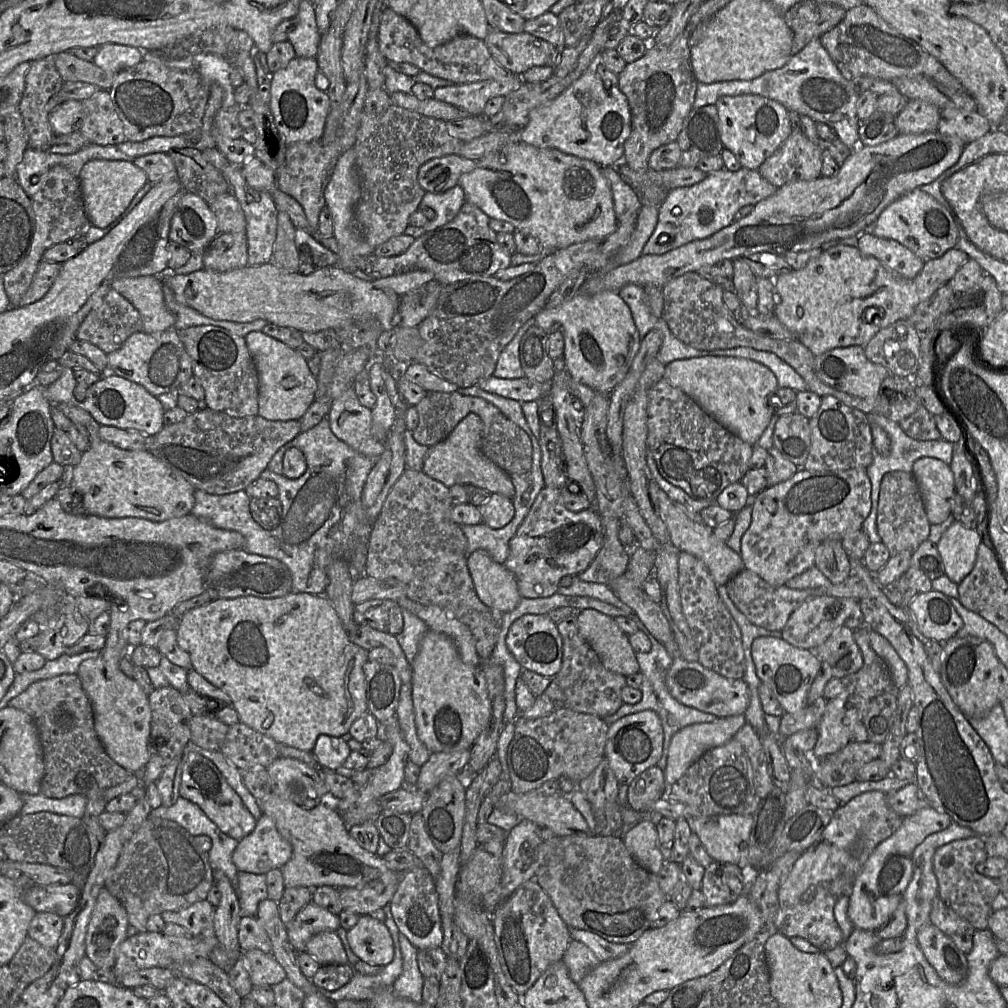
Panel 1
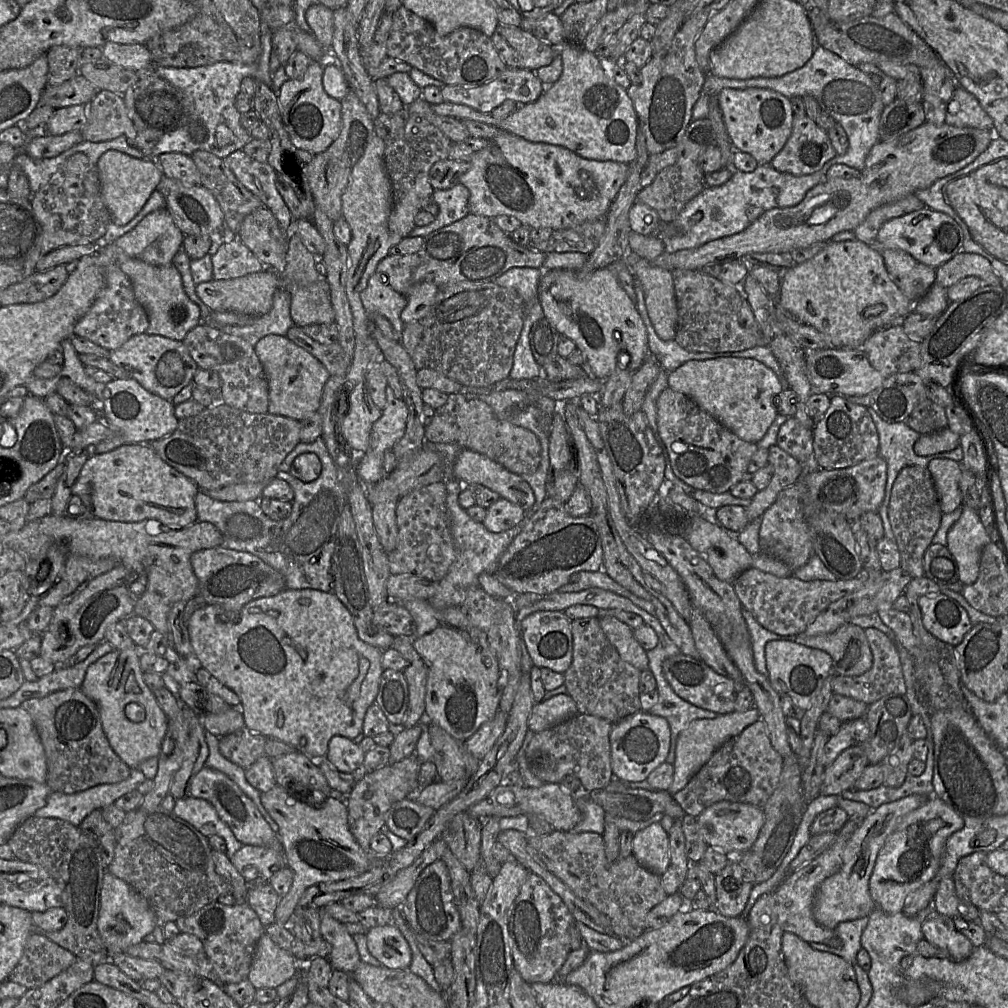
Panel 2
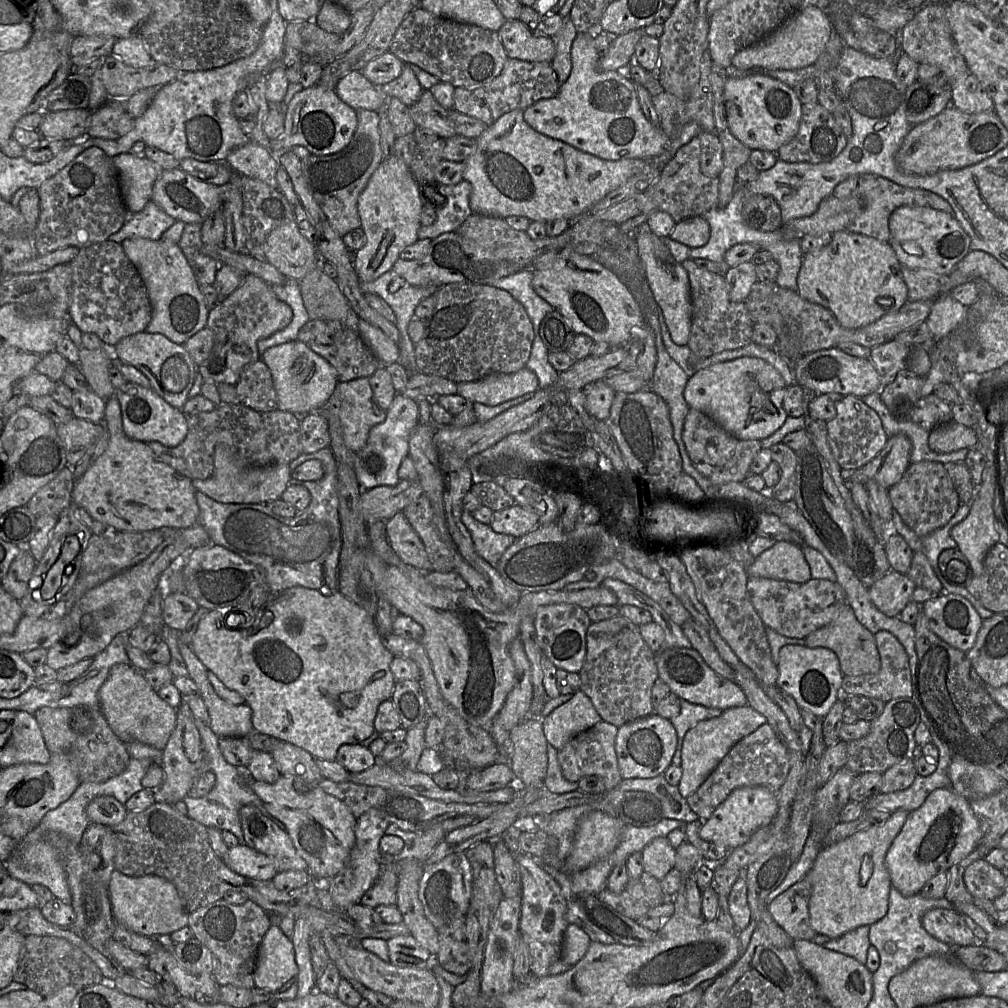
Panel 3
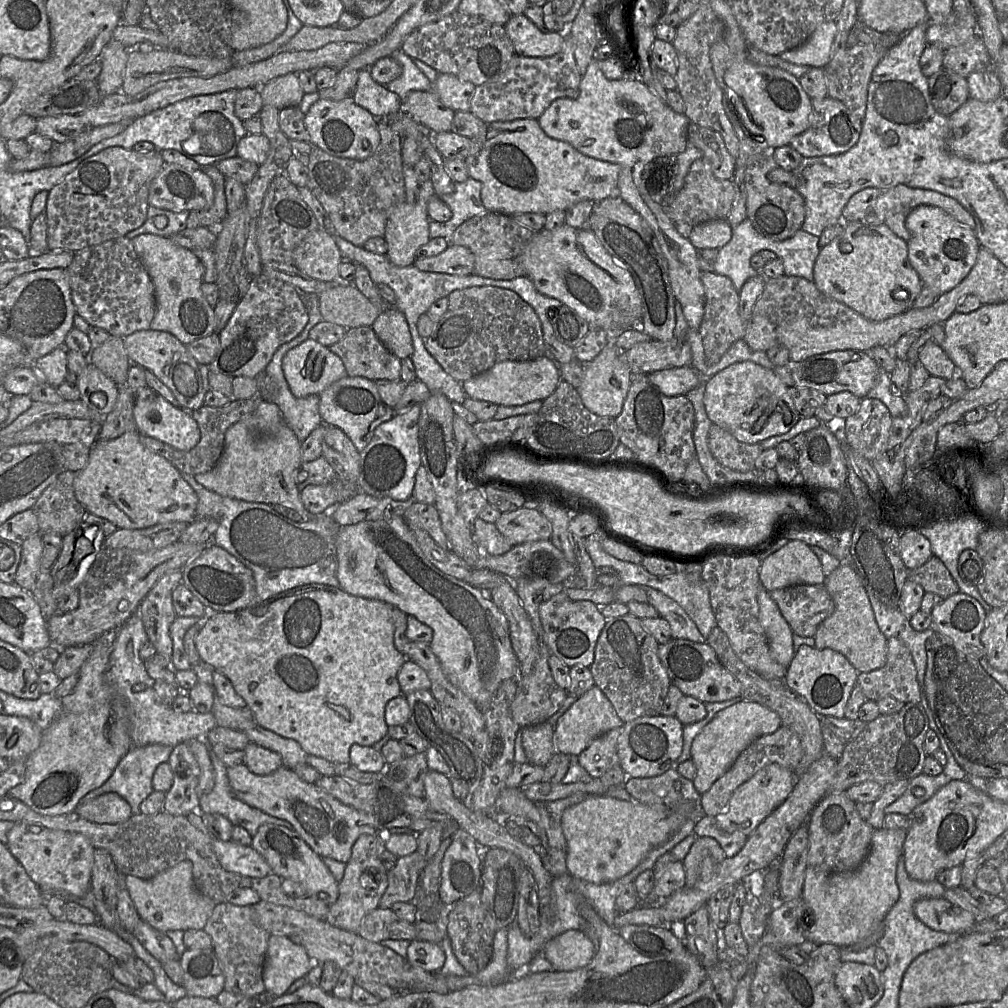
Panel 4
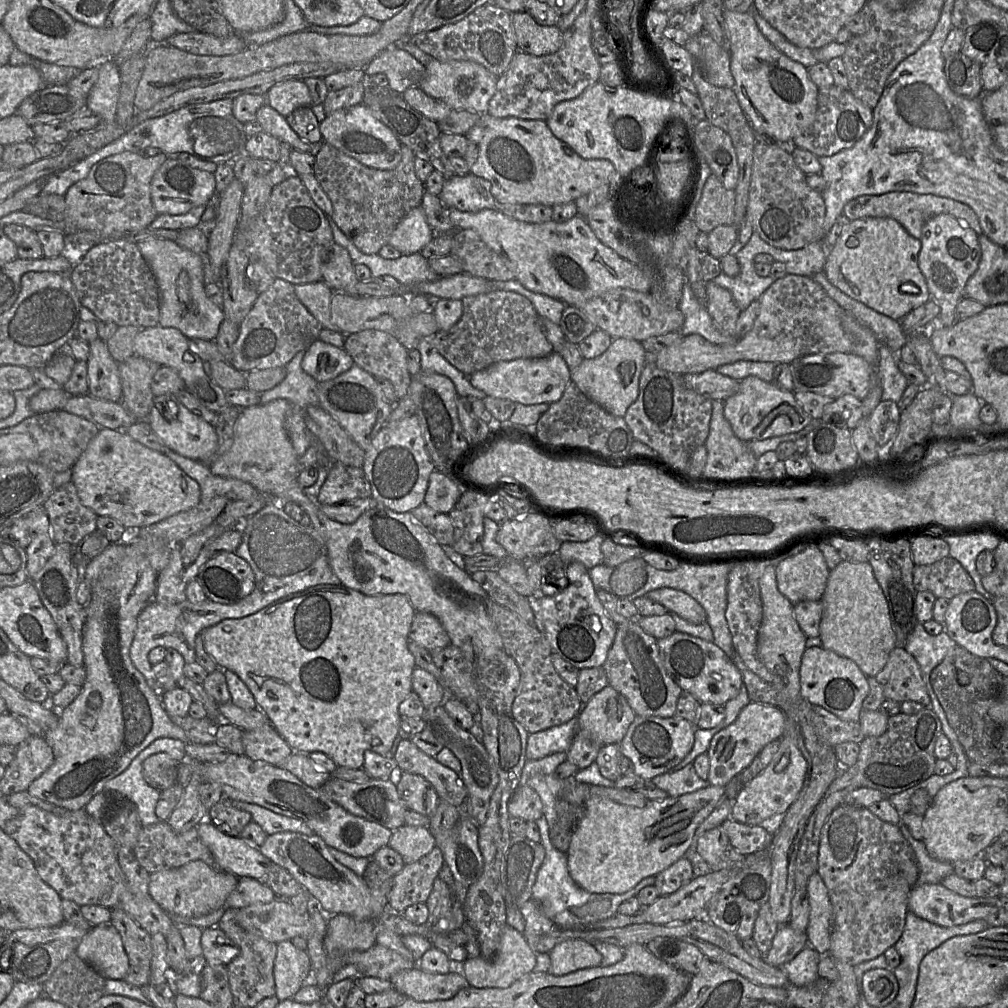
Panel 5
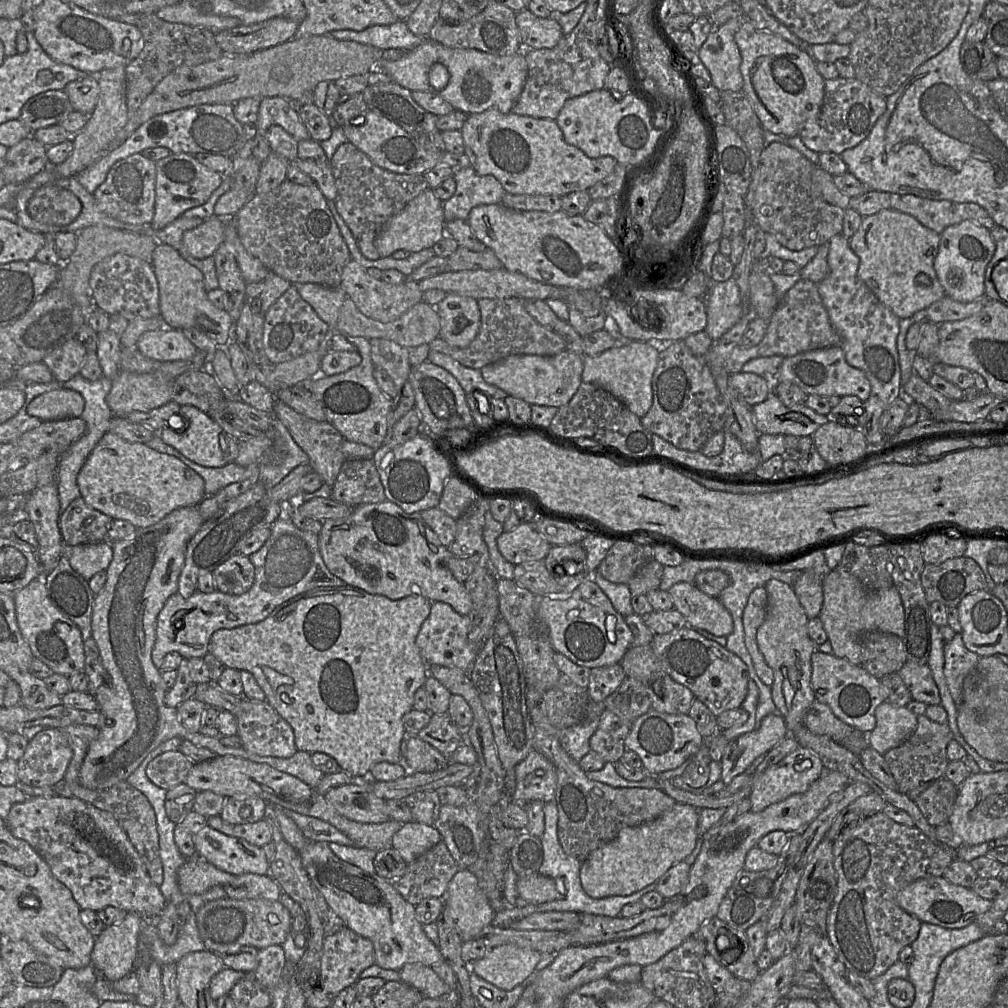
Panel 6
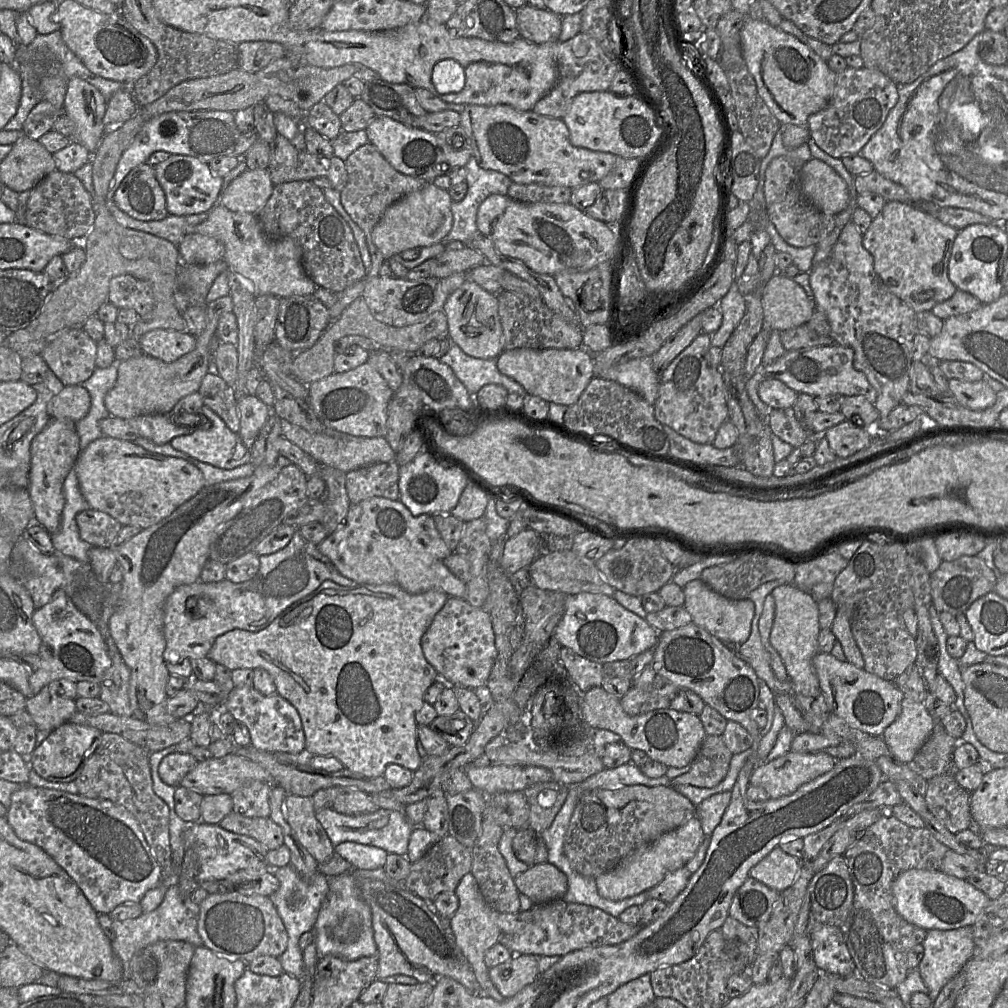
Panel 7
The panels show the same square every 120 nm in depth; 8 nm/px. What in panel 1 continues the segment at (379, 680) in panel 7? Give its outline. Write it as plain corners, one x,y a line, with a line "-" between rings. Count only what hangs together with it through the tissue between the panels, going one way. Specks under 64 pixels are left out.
290,592
285,596
269,599
256,596
244,596
233,599
217,598
206,605
188,610
179,619
176,633
178,645
190,656
192,668
212,685
230,696
231,705
236,710
239,721
253,730
271,737
279,744
312,752
320,735
326,734
341,737
349,732
351,725
358,718
369,711
367,682
363,671
364,664
369,660
369,651
351,641
341,619
326,595

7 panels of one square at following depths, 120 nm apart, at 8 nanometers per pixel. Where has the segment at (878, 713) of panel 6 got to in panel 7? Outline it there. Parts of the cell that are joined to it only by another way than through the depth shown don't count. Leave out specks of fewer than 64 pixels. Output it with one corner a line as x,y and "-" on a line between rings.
904,698
900,714
881,737
895,759
909,763
931,735
936,721
923,702

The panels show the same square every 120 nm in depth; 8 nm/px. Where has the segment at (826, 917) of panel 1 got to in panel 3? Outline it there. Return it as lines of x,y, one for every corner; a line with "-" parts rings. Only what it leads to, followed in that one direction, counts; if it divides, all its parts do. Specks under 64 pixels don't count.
803,878
768,905
774,921
793,940
812,940
818,935
810,925
808,904
811,891
810,881

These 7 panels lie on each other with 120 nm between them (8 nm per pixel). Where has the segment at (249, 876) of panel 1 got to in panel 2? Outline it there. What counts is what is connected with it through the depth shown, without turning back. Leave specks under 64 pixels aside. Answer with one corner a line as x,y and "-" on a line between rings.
247,882
246,903
256,912
264,927
275,922
279,896
269,882

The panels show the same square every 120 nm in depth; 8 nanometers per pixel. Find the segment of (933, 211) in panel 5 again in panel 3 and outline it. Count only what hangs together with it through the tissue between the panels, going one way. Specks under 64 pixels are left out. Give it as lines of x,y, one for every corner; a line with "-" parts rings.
874,174
849,176
835,186
833,195
838,199
857,197
863,203
861,213
847,226
848,232
869,236
882,242
889,242
888,220
892,212
901,206
931,207
950,214
953,212
951,205
944,198
931,191
903,187

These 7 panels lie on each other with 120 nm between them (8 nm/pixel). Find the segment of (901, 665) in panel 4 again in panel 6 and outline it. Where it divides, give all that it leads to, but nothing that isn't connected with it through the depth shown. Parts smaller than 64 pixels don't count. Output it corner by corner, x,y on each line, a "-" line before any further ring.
907,661
898,671
909,689
912,700
927,705
940,705
941,696
928,665
918,665

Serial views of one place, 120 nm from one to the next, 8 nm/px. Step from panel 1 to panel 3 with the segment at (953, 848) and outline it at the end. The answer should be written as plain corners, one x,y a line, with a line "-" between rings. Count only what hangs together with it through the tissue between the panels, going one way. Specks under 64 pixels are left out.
985,859
972,862
964,871
964,883
974,898
993,901
1006,891
1006,874

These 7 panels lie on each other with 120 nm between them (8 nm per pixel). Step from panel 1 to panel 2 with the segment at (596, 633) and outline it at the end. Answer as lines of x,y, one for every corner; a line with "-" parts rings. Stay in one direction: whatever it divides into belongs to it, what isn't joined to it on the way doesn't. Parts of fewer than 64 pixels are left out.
603,615
599,620
605,636
616,648
622,660
640,671
649,670
647,651
635,638
634,630
611,615

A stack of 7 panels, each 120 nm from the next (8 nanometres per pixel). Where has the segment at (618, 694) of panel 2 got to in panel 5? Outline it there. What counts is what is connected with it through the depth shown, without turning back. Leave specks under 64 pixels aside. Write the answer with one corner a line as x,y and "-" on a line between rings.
628,620
617,626
615,639
602,666
609,685
626,698
636,716
673,717
683,690
665,669
657,640
646,633
636,620

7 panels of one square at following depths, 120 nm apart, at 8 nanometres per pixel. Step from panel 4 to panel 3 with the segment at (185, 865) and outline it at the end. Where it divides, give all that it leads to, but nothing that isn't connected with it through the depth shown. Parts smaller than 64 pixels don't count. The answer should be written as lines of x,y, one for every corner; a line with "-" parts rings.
116,869
108,884
110,902
117,923
147,937
171,934
188,926
189,913
173,883
156,875
128,876

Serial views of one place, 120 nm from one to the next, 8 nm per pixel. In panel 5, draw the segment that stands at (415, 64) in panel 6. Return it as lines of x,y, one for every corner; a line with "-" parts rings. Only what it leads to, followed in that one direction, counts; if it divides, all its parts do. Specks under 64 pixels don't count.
432,58
425,66
425,73
418,86
429,96
447,103
452,109
484,114
487,112
489,101
496,91
498,78
476,62
442,62

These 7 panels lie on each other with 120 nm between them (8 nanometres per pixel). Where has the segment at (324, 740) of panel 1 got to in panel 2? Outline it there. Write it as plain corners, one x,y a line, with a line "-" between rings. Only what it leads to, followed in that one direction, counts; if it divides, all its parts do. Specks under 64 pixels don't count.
333,736
324,760
338,771
361,775
364,757
364,751
354,741
343,736

